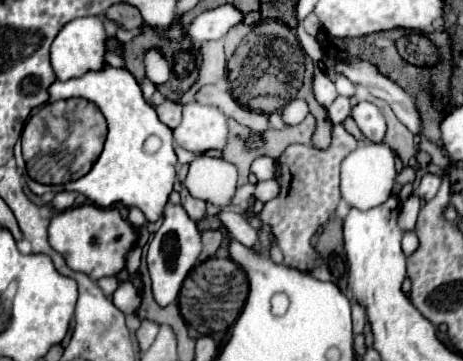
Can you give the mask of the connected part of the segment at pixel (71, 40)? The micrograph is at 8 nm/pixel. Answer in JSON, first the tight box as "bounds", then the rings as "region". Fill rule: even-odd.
{"bounds":[51,17,107,81],"region":[[[79,17],[67,23],[63,31],[55,37],[55,43],[51,45],[51,65],[55,67],[55,75],[59,81],[67,81],[73,77],[81,77],[87,71],[101,71],[107,61],[107,31],[105,21],[101,17]]]}

